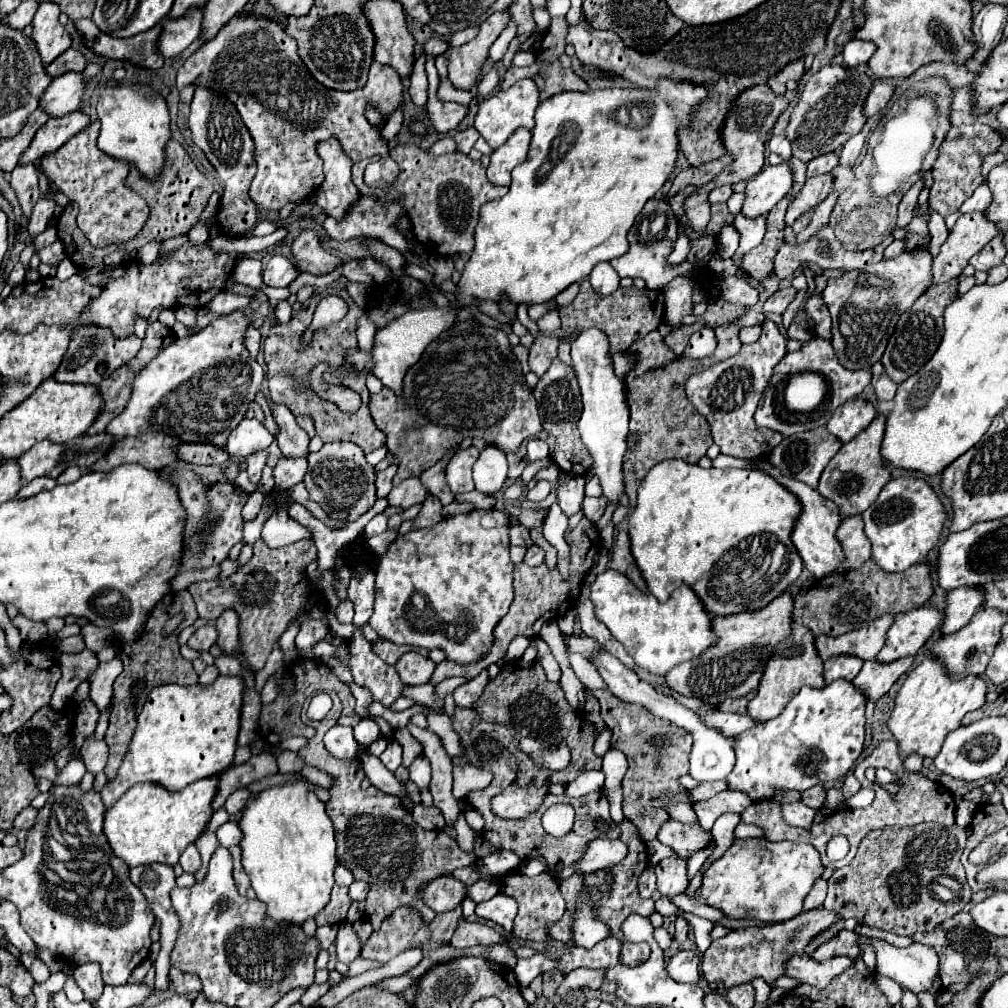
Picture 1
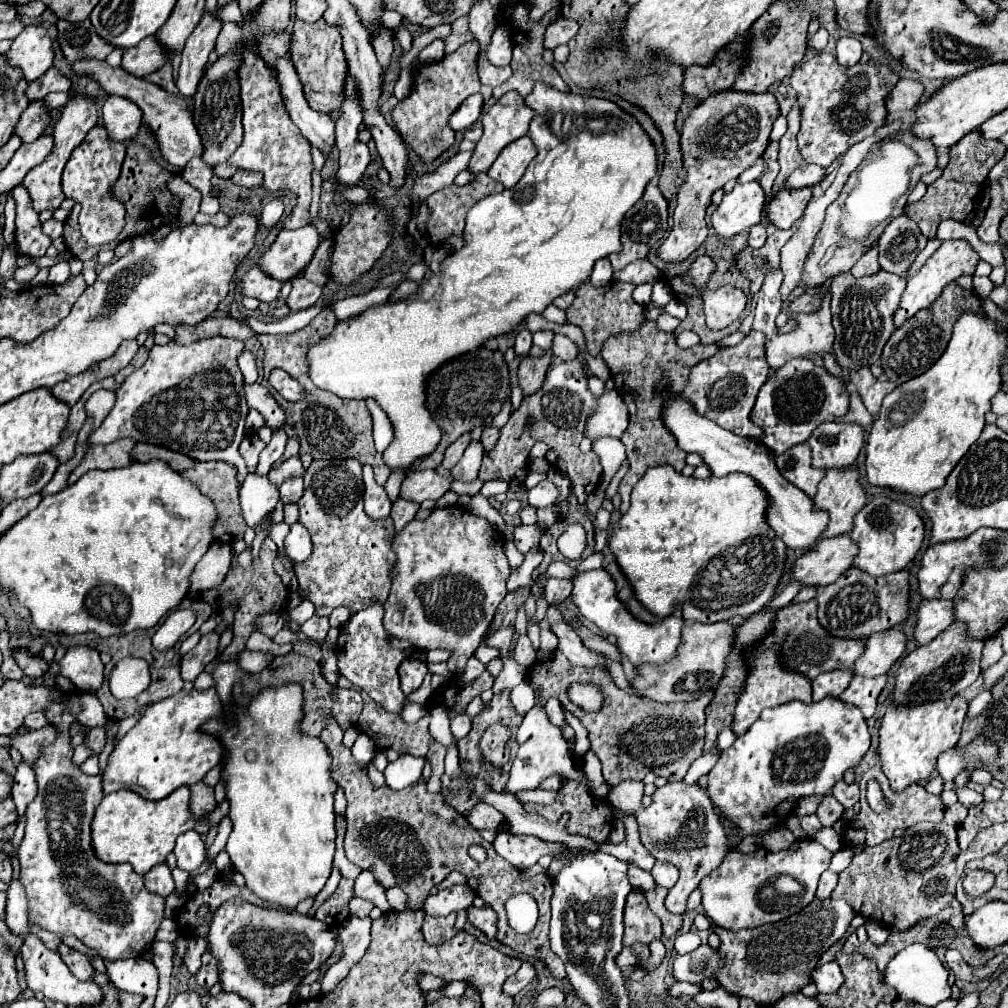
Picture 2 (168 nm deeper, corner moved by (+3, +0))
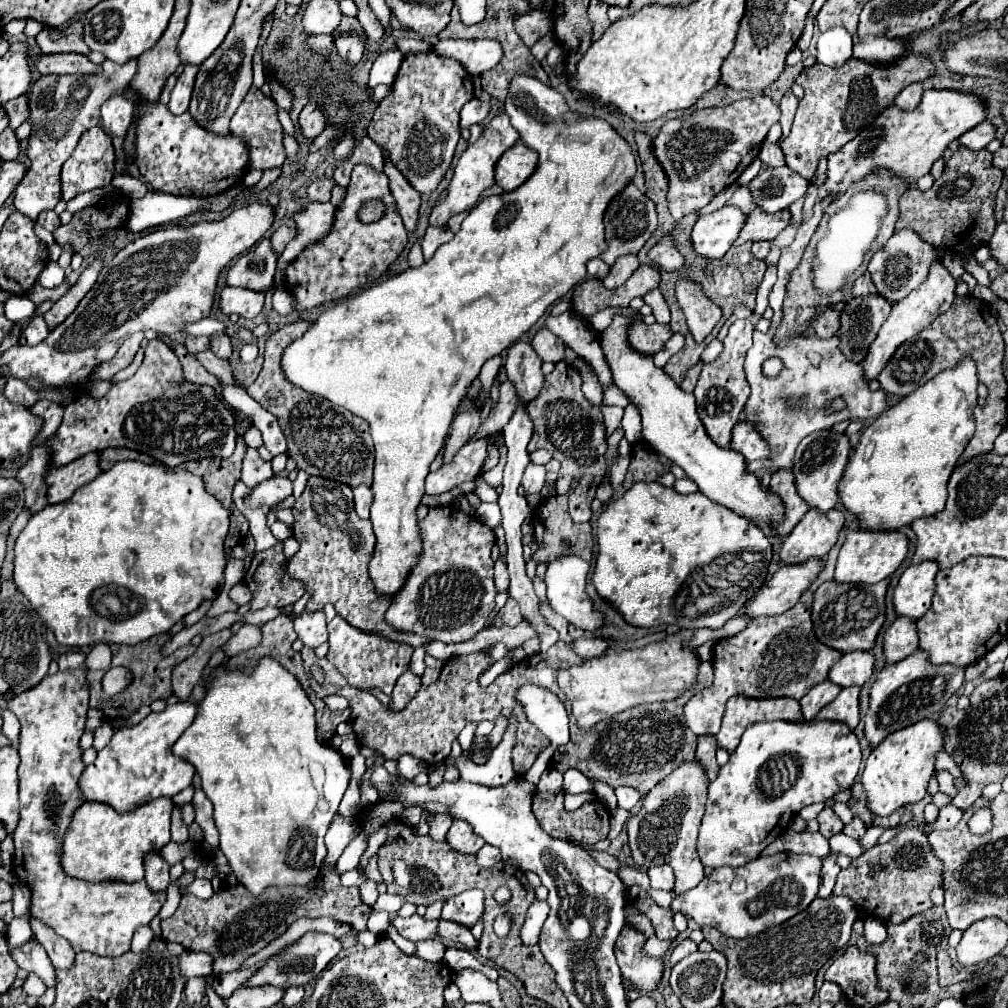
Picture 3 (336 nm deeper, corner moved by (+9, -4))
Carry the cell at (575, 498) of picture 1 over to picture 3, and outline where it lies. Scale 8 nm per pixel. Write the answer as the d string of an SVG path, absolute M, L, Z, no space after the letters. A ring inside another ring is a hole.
M530 463L524 471L524 477L522 477L522 487L528 495L536 495L540 493L540 489L544 487L544 481L546 481L546 469L542 465L536 465L536 463Z

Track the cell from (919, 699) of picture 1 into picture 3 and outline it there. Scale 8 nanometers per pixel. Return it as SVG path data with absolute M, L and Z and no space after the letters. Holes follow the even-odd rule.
M918 721L902 731L888 735L876 749L872 749L866 759L862 785L868 795L868 811L878 817L888 817L896 809L918 803L926 795L926 787L930 777L934 775L934 757L944 747L944 729L932 721Z

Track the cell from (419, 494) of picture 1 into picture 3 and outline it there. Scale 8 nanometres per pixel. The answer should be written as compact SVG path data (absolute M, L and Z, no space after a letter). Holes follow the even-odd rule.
M472 441L466 443L450 463L444 463L438 471L428 473L426 477L426 493L428 495L440 495L450 491L452 487L464 483L464 481L474 481L480 475L482 463L488 455L488 441Z

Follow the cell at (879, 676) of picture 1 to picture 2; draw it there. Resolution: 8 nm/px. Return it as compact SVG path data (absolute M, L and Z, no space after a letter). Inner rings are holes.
M854 675L852 683L840 695L840 699L846 701L846 703L858 705L862 709L864 717L870 719L874 715L874 711L876 711L876 701L878 701L878 695L882 693L886 681L888 681L888 675L880 675L880 677L872 677L872 679Z

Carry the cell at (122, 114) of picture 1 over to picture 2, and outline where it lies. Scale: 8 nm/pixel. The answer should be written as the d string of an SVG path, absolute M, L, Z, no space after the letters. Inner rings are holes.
M108 97L102 107L102 117L104 117L104 127L108 133L110 141L132 141L142 123L142 111L138 105L128 101L126 97Z

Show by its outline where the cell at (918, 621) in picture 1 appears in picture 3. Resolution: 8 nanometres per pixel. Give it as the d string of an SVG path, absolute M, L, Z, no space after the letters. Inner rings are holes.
M854 651L840 657L840 661L830 669L828 679L840 687L862 687L872 675L874 655L870 651Z

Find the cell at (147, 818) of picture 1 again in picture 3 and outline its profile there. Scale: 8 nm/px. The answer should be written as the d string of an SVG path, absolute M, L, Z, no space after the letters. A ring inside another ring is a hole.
M162 797L130 813L116 813L102 803L84 803L74 815L64 835L60 849L60 865L68 877L102 883L102 881L126 881L136 883L144 877L142 859L150 851L160 851L170 841L170 815L172 801Z

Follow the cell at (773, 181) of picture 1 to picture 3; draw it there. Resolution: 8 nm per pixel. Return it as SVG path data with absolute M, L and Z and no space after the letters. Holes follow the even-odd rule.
M726 205L710 215L700 217L690 233L694 253L704 259L722 259L736 241L744 221L746 217L740 209Z

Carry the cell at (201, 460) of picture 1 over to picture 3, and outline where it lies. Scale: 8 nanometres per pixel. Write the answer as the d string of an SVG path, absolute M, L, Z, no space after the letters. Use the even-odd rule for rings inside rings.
M104 449L100 453L100 469L106 471L110 469L114 463L122 461L122 459L136 459L136 461L144 461L144 463L150 463L152 459L144 453L138 453L138 451L128 451L128 449Z

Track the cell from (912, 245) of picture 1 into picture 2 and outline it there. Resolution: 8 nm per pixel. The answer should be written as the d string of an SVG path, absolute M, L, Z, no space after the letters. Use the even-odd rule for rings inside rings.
M900 215L892 219L878 241L880 267L890 273L906 275L914 257L926 247L926 241L928 239L910 217Z

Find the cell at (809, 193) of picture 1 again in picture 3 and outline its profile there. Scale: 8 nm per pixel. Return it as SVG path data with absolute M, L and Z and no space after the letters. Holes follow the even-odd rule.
M754 209L748 215L738 239L734 241L734 247L744 245L746 241L772 241L788 223L790 223L788 209L780 213L772 213L772 215L760 209Z

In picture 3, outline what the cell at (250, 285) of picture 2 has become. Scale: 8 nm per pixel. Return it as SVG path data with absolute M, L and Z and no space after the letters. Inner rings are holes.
M224 287L220 293L220 311L224 317L236 313L244 319L254 319L264 307L264 295L240 287Z

